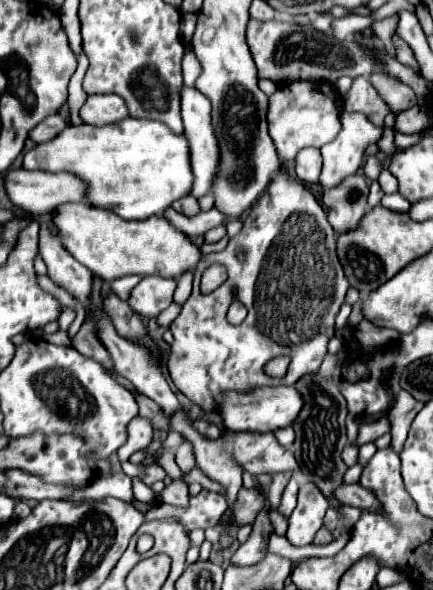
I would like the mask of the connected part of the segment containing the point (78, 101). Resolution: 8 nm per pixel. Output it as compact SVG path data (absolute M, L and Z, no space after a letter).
M83 54L81 60L79 60L79 66L77 66L77 70L75 70L75 74L73 74L71 82L69 82L69 106L71 106L71 120L73 120L73 124L83 124L81 116L79 116L79 110L85 104L85 98L87 98L85 90L81 88L81 82L83 82L87 66L89 66L89 62L87 62L87 56Z

